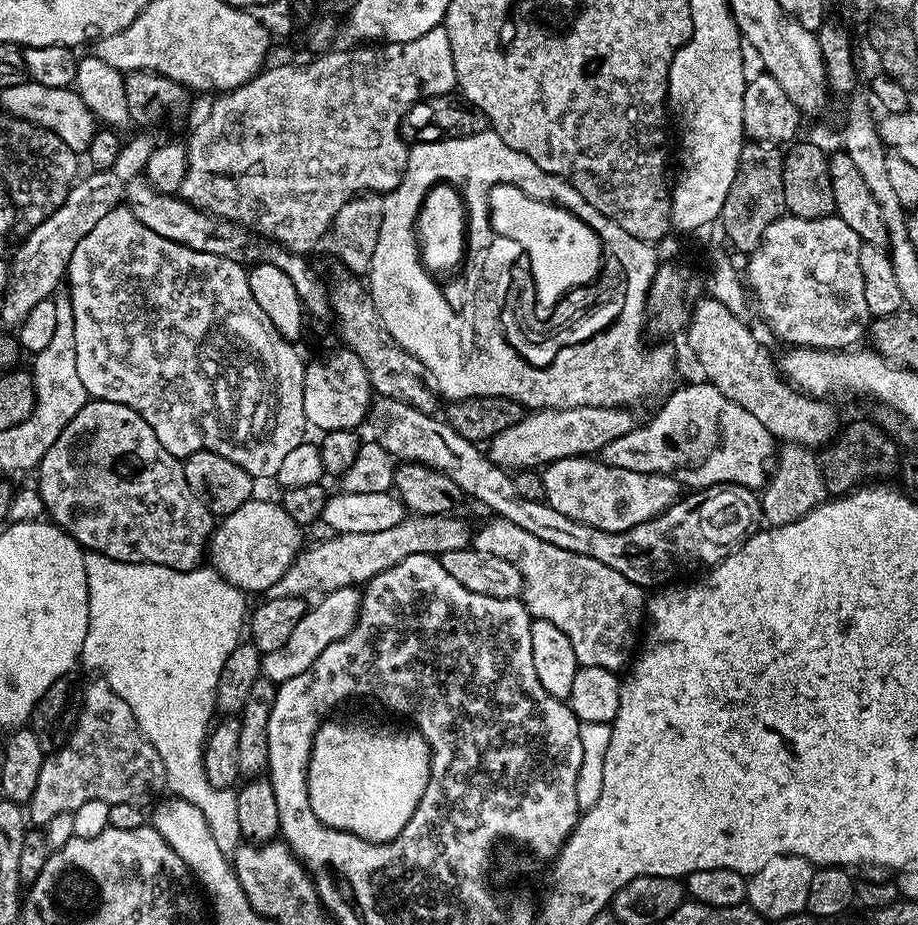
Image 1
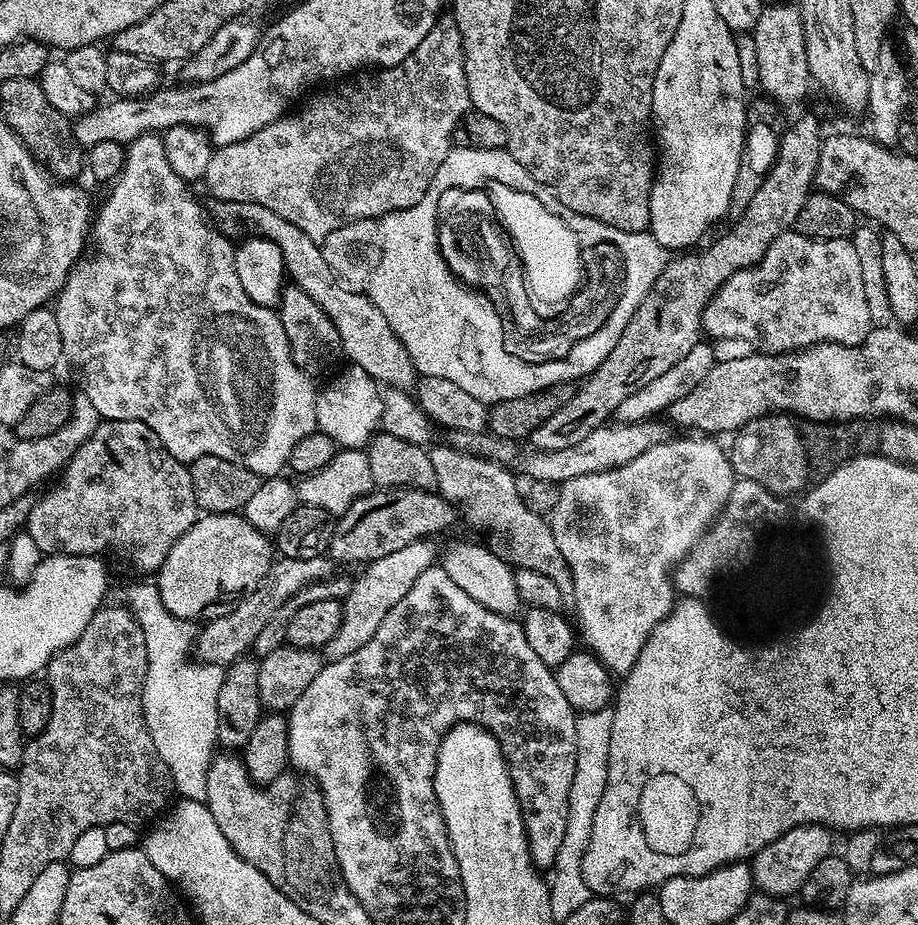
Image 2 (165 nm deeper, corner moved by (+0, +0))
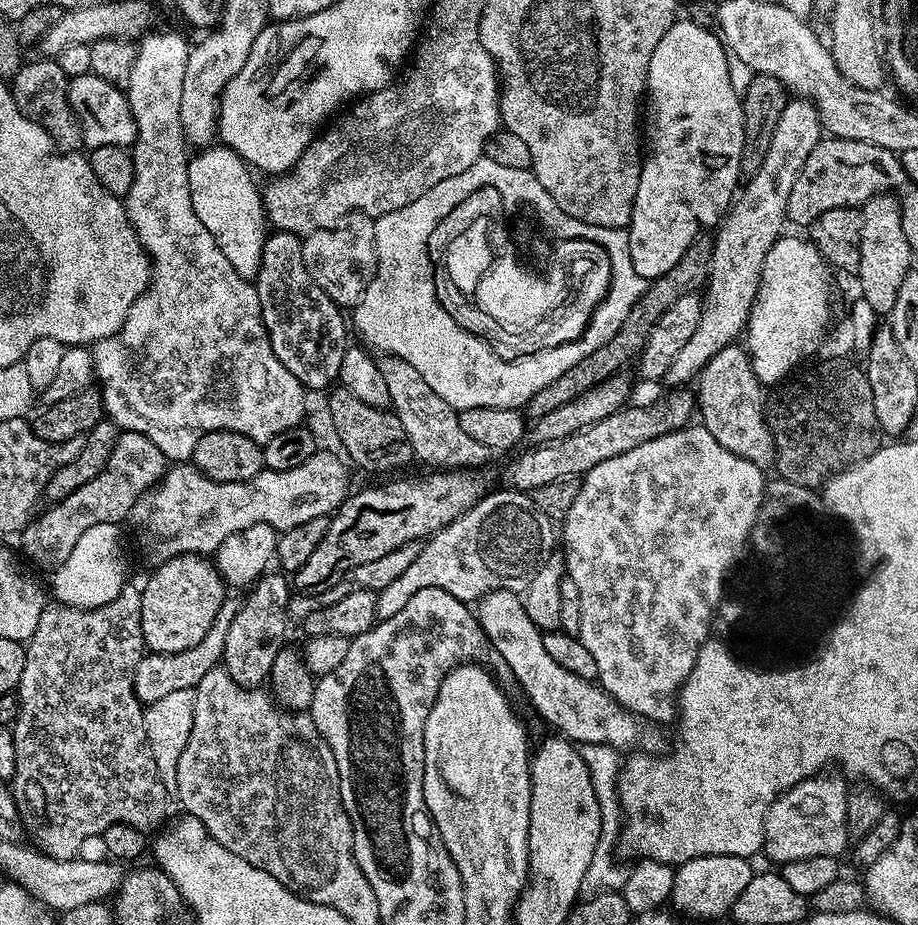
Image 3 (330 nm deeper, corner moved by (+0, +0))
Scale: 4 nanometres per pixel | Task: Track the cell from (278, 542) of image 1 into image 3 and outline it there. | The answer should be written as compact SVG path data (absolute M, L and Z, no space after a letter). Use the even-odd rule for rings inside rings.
M203 555L176 556L164 564L155 565L148 585L142 588L142 638L144 647L149 653L178 654L182 650L190 650L206 638L206 630L214 622L222 602L226 599L226 586L216 569L215 563Z

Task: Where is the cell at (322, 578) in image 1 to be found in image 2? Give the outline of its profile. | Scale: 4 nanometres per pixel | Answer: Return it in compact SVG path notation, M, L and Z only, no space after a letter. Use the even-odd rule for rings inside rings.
M280 558L272 565L272 569L262 578L262 582L244 600L238 601L226 615L217 620L207 621L198 634L198 648L205 652L207 659L213 664L227 666L241 659L251 649L254 638L258 638L258 630L270 622L274 610L282 606L298 590L316 584L319 580L327 580L333 575L334 564L331 559L318 558Z

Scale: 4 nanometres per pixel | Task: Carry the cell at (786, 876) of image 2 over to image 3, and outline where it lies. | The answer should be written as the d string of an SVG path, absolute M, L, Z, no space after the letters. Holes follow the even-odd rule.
M817 774L798 782L787 792L781 792L764 819L763 855L773 860L773 865L783 866L798 862L798 858L815 856L843 857L844 847L849 847L850 837L846 826L846 802L849 785L840 774Z

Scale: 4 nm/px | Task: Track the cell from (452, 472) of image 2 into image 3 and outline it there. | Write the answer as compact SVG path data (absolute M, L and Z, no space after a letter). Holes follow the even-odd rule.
M385 355L379 361L382 378L386 378L386 390L391 411L396 413L402 422L402 430L406 430L406 438L410 438L413 457L424 464L433 464L436 470L476 470L490 459L490 453L482 442L470 438L462 431L460 412L451 408L430 386L426 386L426 378L410 366L410 362L400 360L397 356Z

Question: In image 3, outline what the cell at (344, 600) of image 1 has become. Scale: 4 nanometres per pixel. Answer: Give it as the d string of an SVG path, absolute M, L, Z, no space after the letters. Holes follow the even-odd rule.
M508 486L501 492L489 491L462 518L429 536L410 567L378 593L377 621L394 618L418 590L427 588L441 588L465 602L479 601L494 590L523 594L534 574L538 574L538 566L554 550L552 528L553 520L534 506L529 493Z

